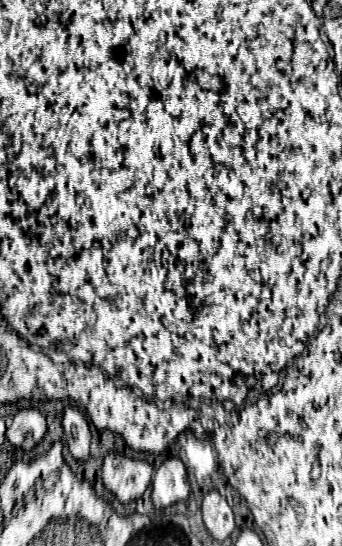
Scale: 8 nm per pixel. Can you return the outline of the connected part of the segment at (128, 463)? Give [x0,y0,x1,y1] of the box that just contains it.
[102,452,154,502]

